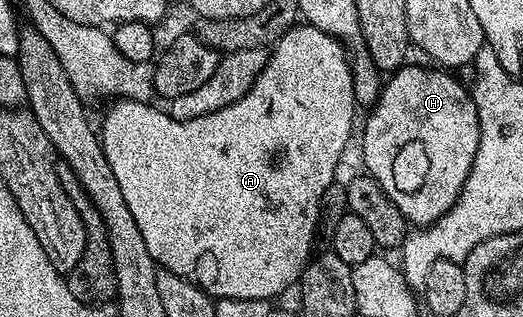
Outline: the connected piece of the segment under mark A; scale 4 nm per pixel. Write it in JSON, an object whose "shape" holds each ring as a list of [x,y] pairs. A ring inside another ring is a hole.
{"shape":[[[307,23],[293,25],[271,46],[266,67],[241,101],[230,103],[222,107],[222,111],[214,111],[198,119],[179,121],[172,117],[171,112],[164,110],[163,113],[155,109],[155,104],[146,101],[116,99],[109,105],[112,106],[104,117],[104,126],[98,129],[104,142],[104,154],[110,163],[110,171],[114,171],[114,179],[118,179],[118,187],[122,187],[122,199],[126,199],[126,207],[130,207],[130,215],[134,215],[134,223],[138,223],[138,231],[142,231],[142,240],[146,242],[159,268],[194,283],[213,299],[275,299],[279,293],[286,292],[291,285],[293,288],[299,282],[314,253],[315,225],[319,221],[322,193],[337,180],[336,168],[352,137],[352,120],[358,108],[350,53],[340,38],[332,37],[326,31]]]}

